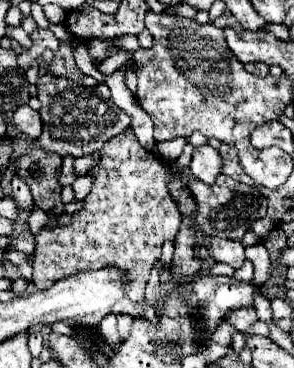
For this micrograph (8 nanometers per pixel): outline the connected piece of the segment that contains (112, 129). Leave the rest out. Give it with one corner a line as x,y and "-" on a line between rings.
45,74
39,78
37,88
41,102
39,114
43,118
43,134
39,136
39,142
49,152
55,152
59,156
71,154
79,158
101,150
109,138
121,134
123,128
129,126
129,116
113,104
107,84
95,84
91,88
85,88
67,78
55,78

